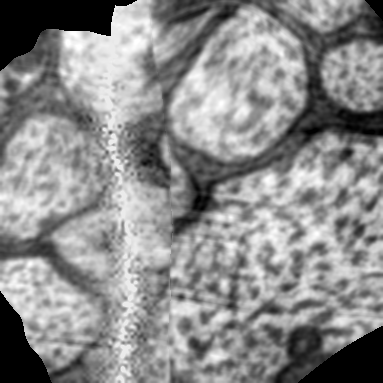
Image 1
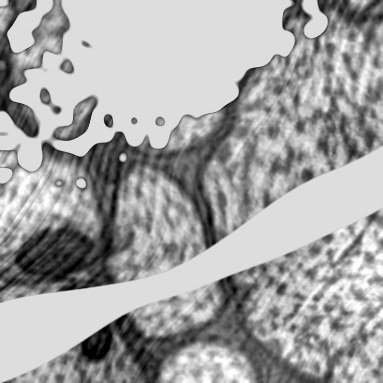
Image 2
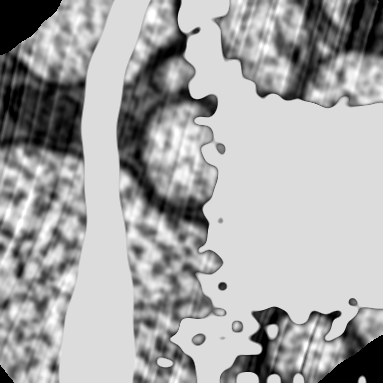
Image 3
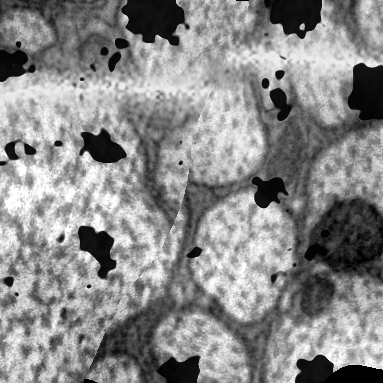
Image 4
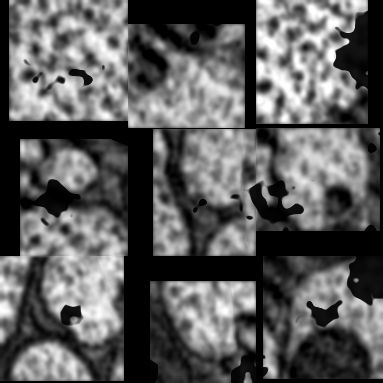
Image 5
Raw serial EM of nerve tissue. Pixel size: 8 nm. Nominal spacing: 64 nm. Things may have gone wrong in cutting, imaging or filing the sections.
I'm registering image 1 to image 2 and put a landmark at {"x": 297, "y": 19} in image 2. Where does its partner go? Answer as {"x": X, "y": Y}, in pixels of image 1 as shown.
{"x": 148, "y": 381}

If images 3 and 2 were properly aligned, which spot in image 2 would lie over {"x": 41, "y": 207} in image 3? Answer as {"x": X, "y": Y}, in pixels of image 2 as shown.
{"x": 295, "y": 92}

